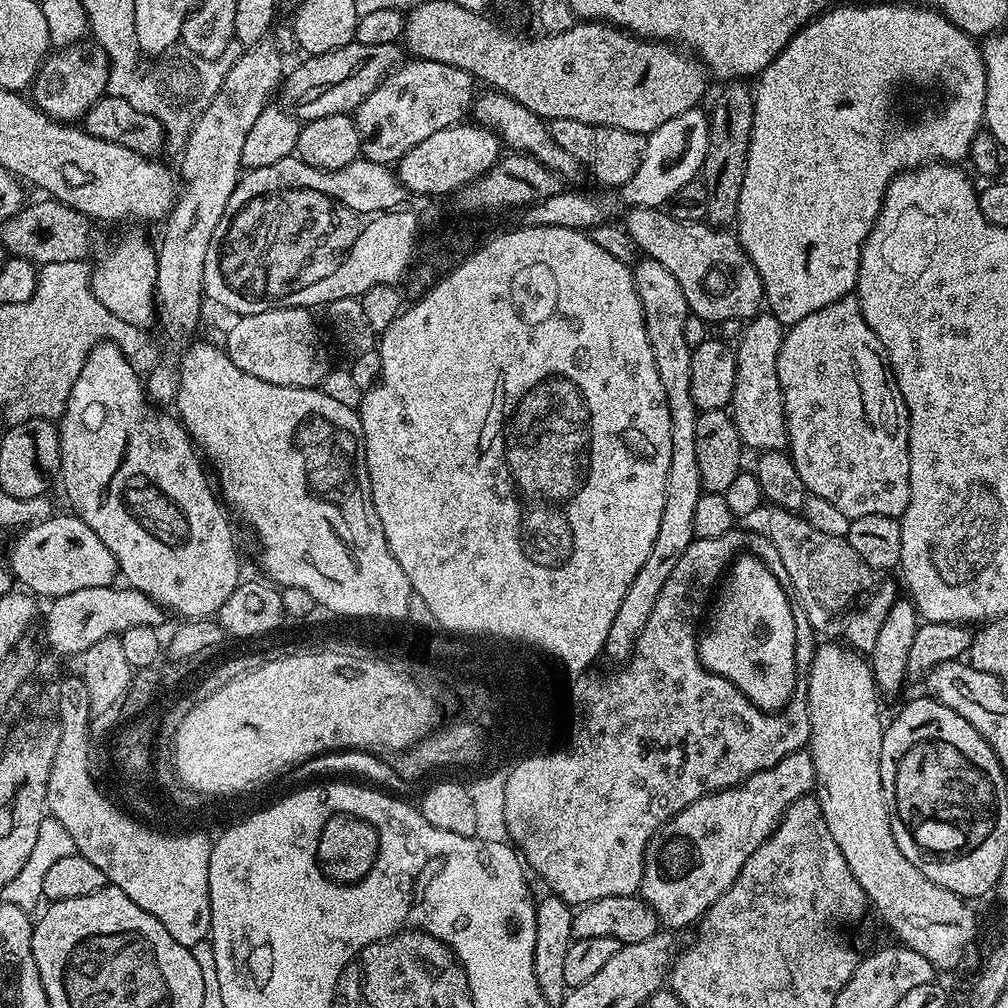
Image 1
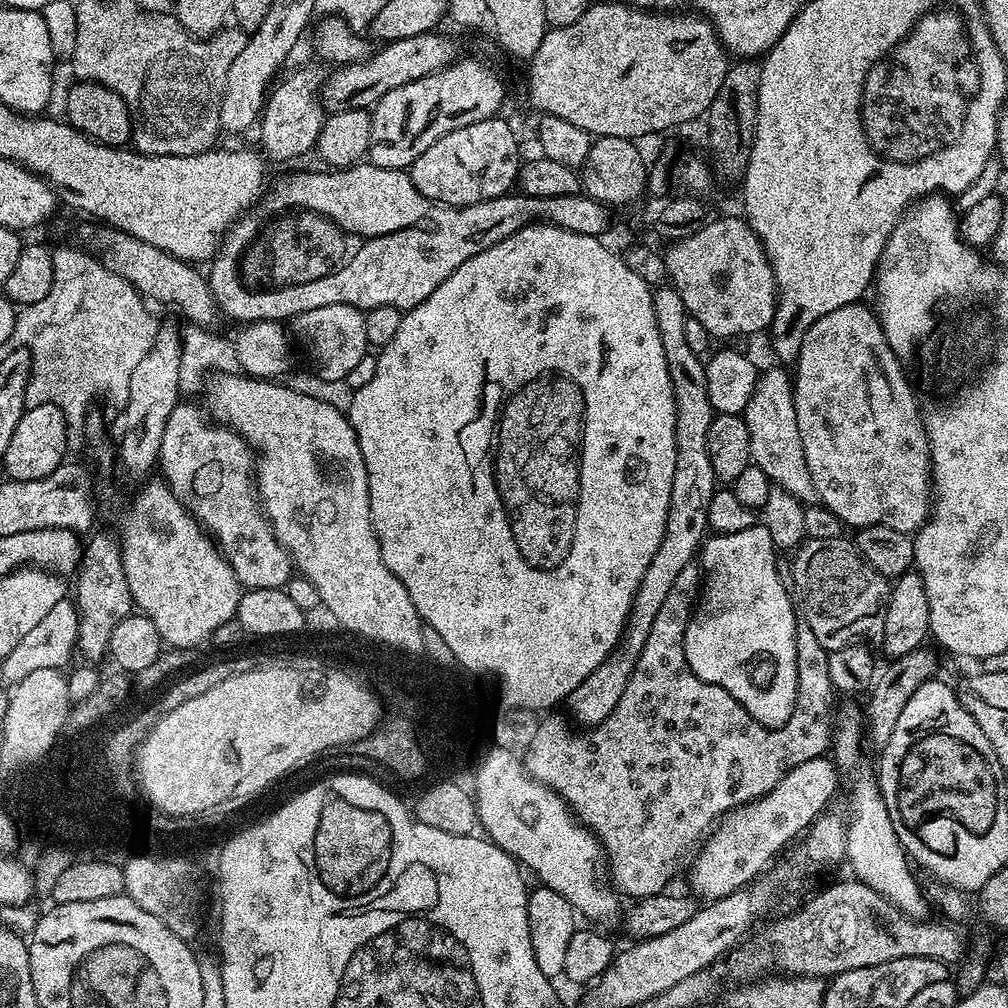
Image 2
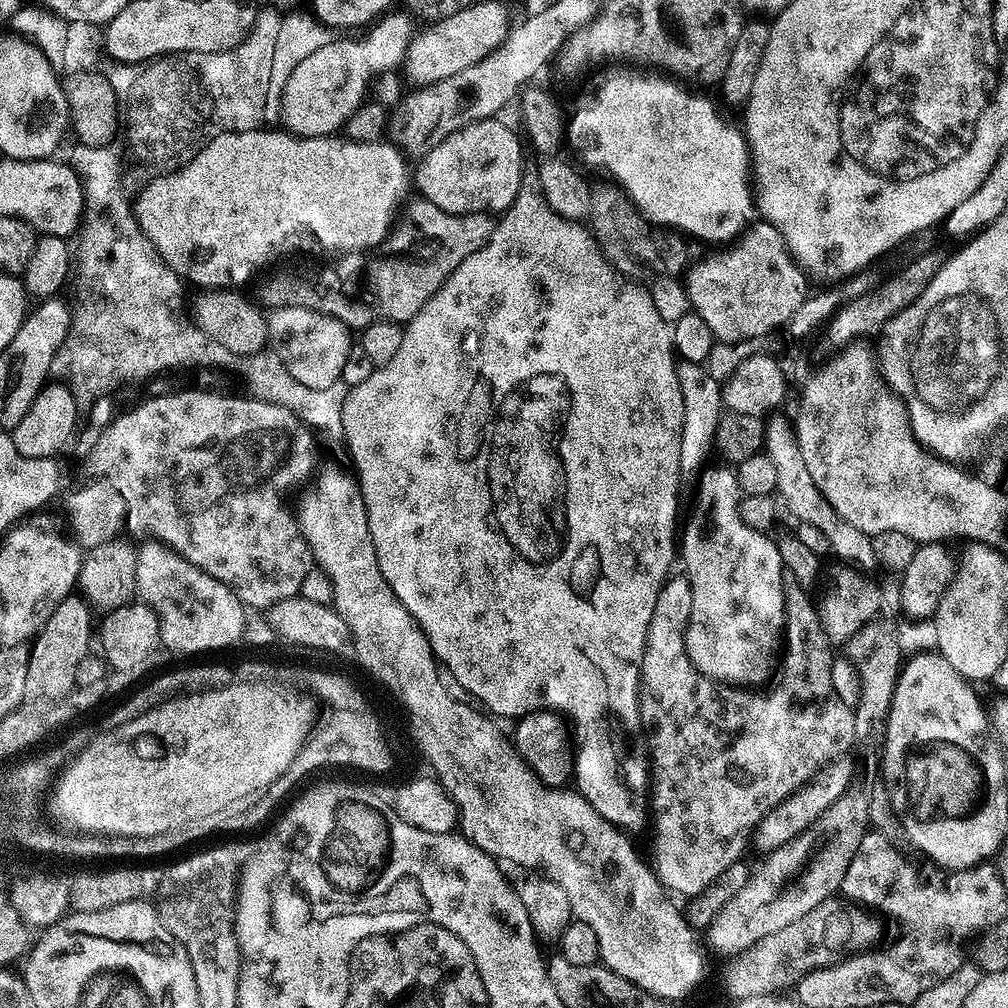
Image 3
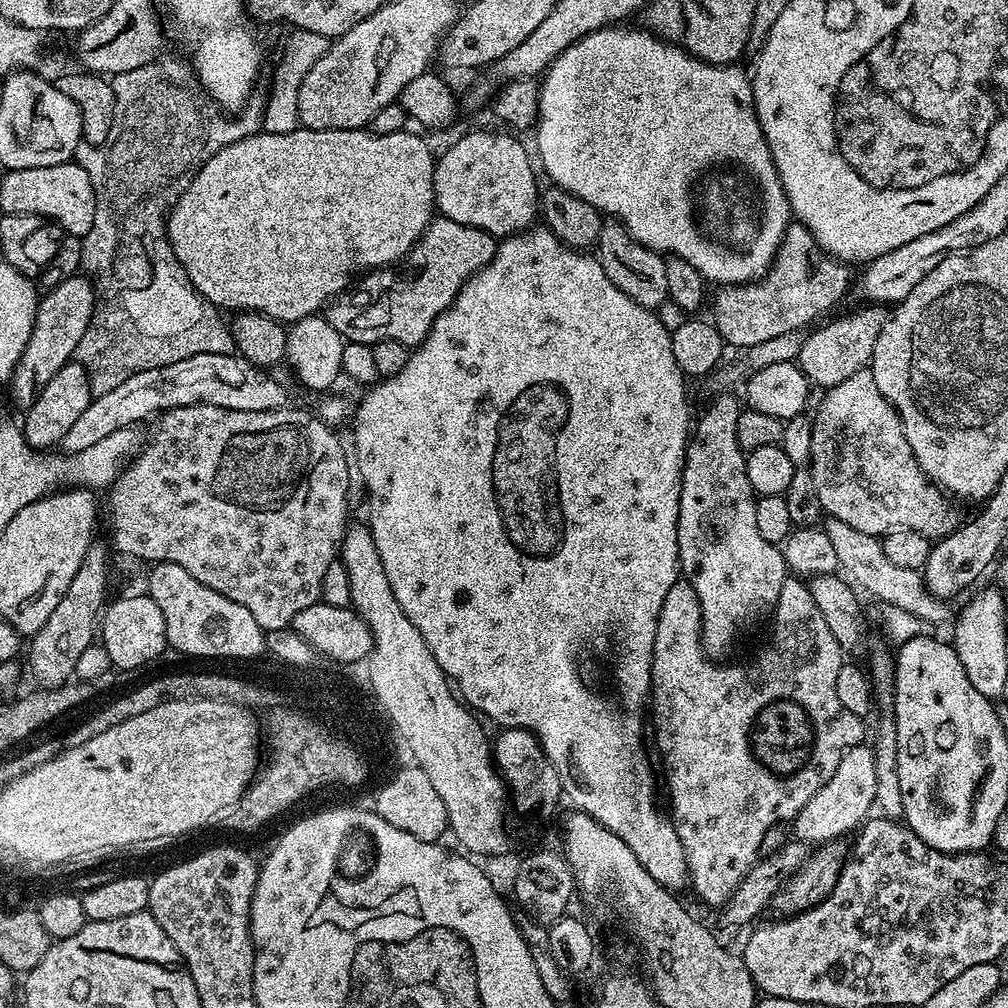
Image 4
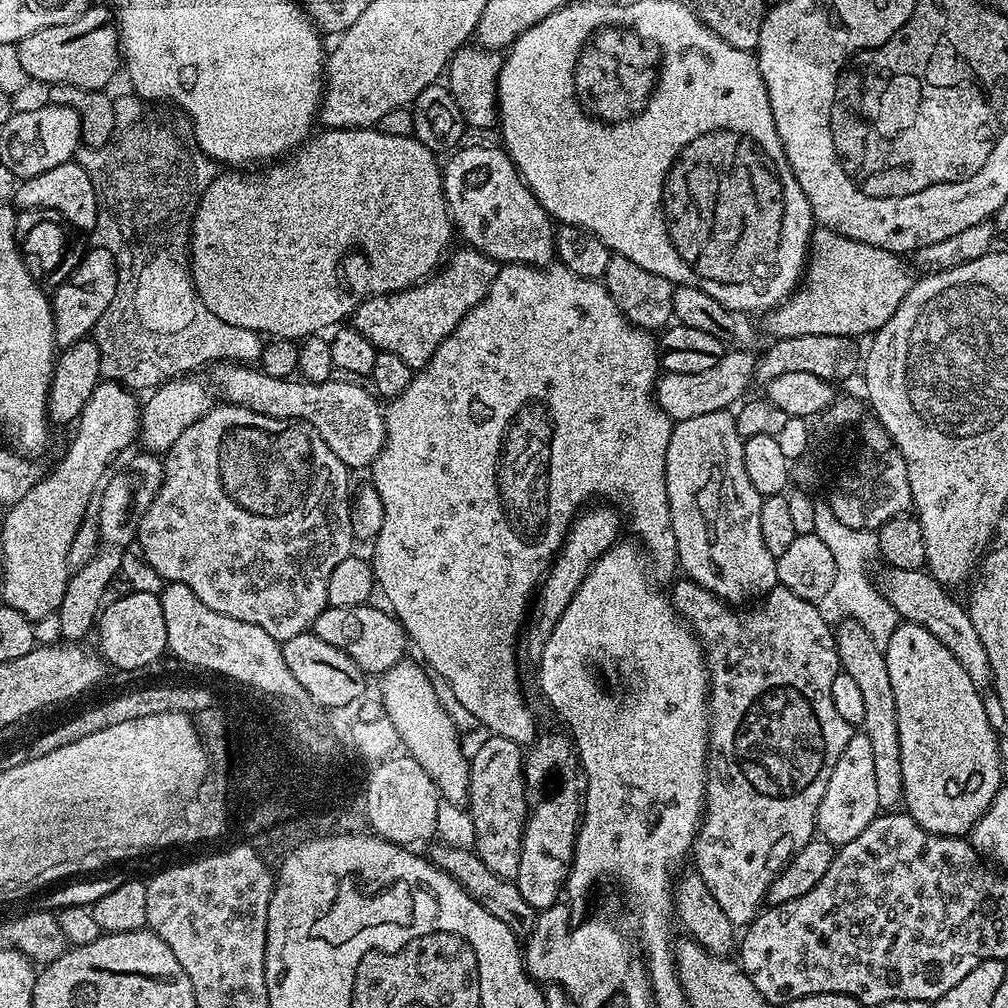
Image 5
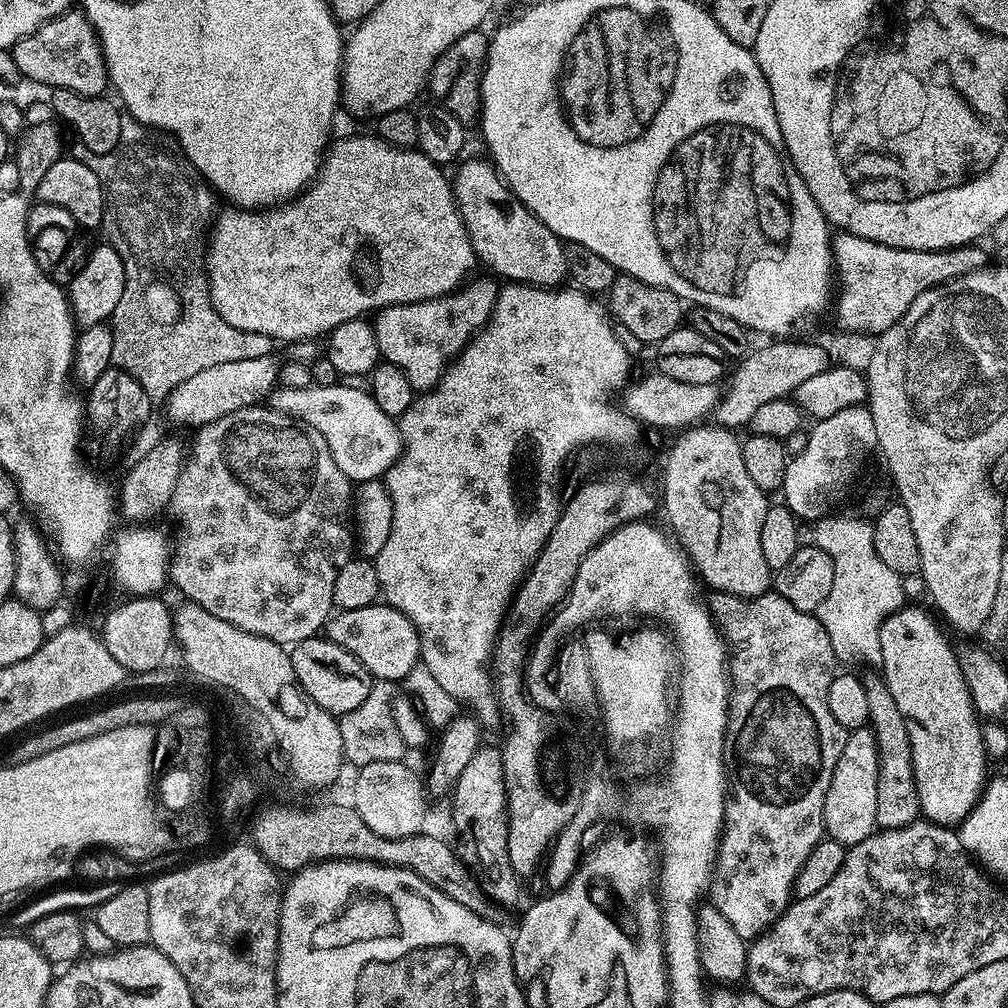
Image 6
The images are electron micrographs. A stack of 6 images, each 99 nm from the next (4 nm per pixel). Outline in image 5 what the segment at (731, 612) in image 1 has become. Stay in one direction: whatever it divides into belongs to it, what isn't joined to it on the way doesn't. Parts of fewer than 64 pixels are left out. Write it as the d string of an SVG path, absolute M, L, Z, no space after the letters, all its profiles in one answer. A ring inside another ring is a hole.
M724 409L709 414L702 414L701 417L680 420L673 425L670 444L667 447L666 454L666 484L668 501L670 502L670 514L672 515L672 529L674 530L674 538L676 539L676 559L679 567L682 569L683 575L687 579L698 582L698 586L710 590L718 599L733 606L744 606L749 602L759 601L761 598L767 596L771 588L777 587L777 557L772 556L770 550L766 550L766 542L762 542L762 522L760 521L760 515L762 514L764 497L758 494L758 490L754 490L750 478L747 477L744 438L738 434L735 413L733 411Z

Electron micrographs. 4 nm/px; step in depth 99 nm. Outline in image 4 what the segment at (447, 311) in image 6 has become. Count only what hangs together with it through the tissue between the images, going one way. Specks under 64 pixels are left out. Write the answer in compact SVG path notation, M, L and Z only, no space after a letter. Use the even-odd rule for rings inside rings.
M437 215L428 223L427 230L420 235L420 241L409 250L399 267L395 270L391 267L375 269L347 294L341 294L331 301L327 309L329 312L326 312L327 322L339 336L353 344L373 345L380 340L393 340L402 342L405 348L411 350L423 342L430 326L452 305L462 285L492 261L493 251L494 237L489 232Z

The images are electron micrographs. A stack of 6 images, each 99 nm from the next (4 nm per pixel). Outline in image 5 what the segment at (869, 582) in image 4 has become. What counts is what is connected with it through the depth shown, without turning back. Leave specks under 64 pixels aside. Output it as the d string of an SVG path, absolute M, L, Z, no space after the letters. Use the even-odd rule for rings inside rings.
M888 568L885 573L884 581L881 579L878 587L890 602L890 606L894 606L901 621L930 630L930 634L934 634L934 638L938 638L938 642L942 642L942 646L946 646L946 650L950 650L950 654L958 658L962 670L970 674L976 685L991 685L994 680L992 663L986 654L986 646L982 646L982 638L978 638L978 630L974 630L974 622L967 607L963 603L959 604L948 593L951 591L945 585L938 583L927 570Z

